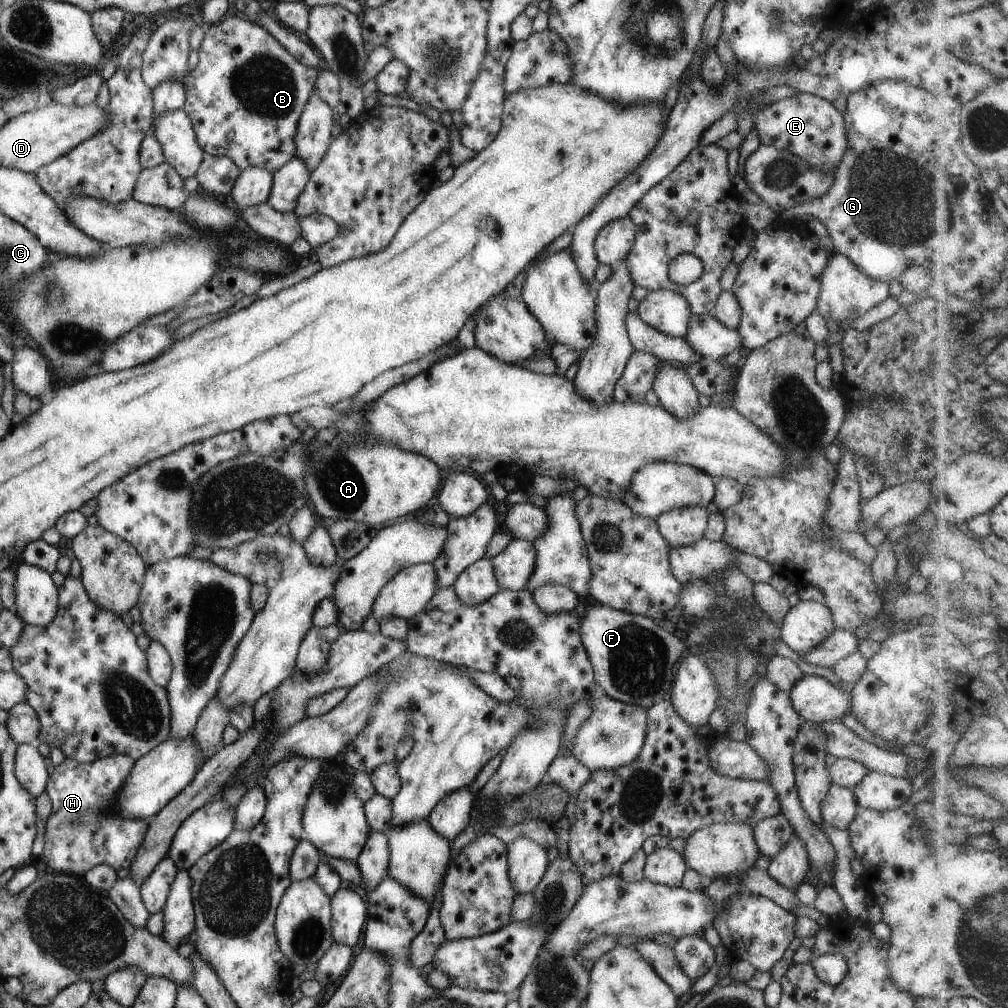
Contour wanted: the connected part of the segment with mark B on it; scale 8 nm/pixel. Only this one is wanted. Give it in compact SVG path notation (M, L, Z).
M225 16L213 26L204 27L203 40L197 54L197 66L183 79L185 100L183 106L180 106L191 121L197 146L205 155L229 158L239 170L257 166L274 173L289 162L296 154L293 138L297 121L314 89L318 68L307 68L299 64L258 24L231 16Z

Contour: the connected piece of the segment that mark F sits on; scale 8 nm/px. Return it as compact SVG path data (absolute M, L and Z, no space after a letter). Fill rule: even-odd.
M605 605L587 606L579 618L579 638L587 652L599 693L647 710L670 696L675 662L683 644L663 630L660 621L632 615Z

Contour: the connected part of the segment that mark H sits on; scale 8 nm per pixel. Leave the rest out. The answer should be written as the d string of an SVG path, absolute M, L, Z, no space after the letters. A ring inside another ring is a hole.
M110 754L89 764L79 764L79 762L65 757L61 764L53 767L51 774L48 775L45 790L49 796L49 802L51 802L51 814L45 821L44 844L38 857L45 866L49 866L55 872L67 873L79 878L89 868L99 864L110 866L116 871L120 868L128 868L135 858L137 848L141 846L148 820L119 818L119 814L113 810L113 802L133 764L133 758L129 758L125 754Z

